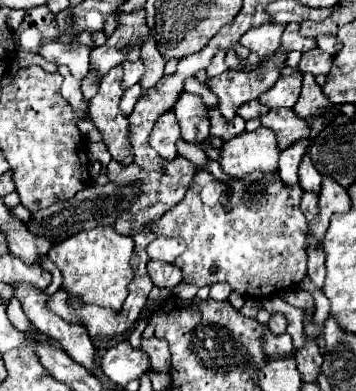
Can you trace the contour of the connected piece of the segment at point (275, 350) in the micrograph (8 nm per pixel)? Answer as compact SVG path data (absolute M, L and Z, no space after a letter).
M266 330L266 336L264 336L264 350L266 350L266 356L286 356L294 350L294 344L292 344L292 338L290 334L280 334L280 336L272 336L268 330Z

